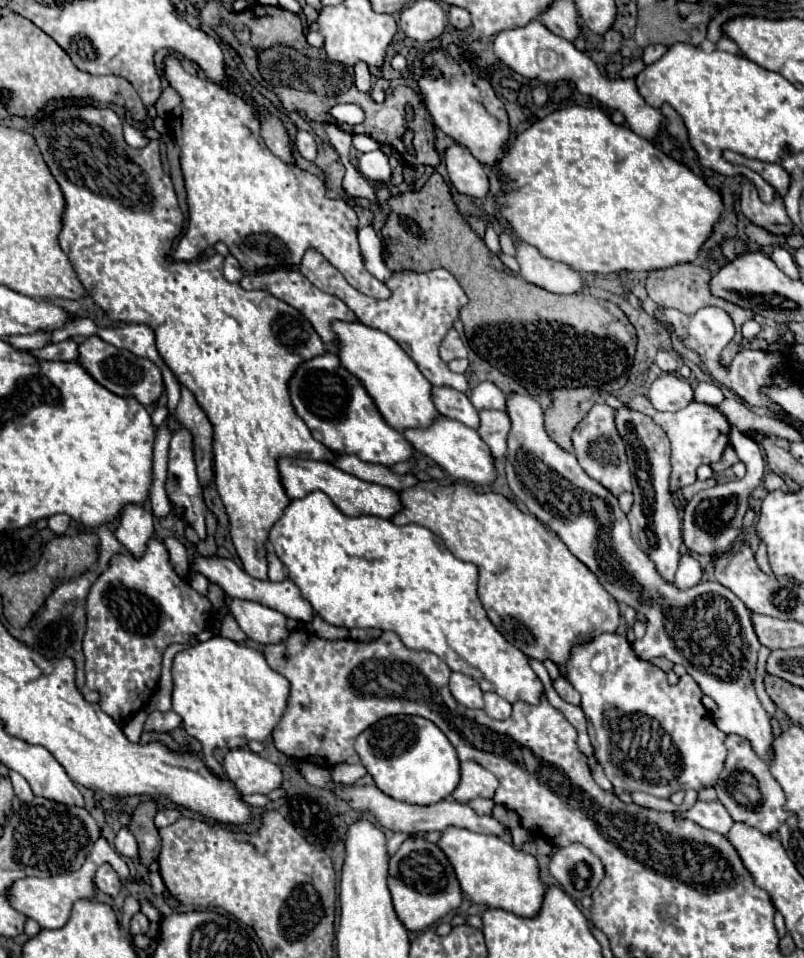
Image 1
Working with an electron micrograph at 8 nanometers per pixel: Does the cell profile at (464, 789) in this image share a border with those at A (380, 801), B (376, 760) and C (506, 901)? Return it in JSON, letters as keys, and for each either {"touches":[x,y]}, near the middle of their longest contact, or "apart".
{"A":{"touches":[458,800]},"B":{"touches":[459,779]},"C":"apart"}

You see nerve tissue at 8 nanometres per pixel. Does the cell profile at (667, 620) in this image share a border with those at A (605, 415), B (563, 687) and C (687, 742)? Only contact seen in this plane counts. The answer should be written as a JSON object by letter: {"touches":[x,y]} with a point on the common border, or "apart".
{"A":{"touches":[591,476]},"B":"apart","C":{"touches":[638,656]}}

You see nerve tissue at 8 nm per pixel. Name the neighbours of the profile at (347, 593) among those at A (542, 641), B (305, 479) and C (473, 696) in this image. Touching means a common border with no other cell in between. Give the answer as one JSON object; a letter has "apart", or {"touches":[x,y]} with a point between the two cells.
{"A":{"touches":[476,582]},"B":{"touches":[339,508]},"C":{"touches":[471,678]}}

